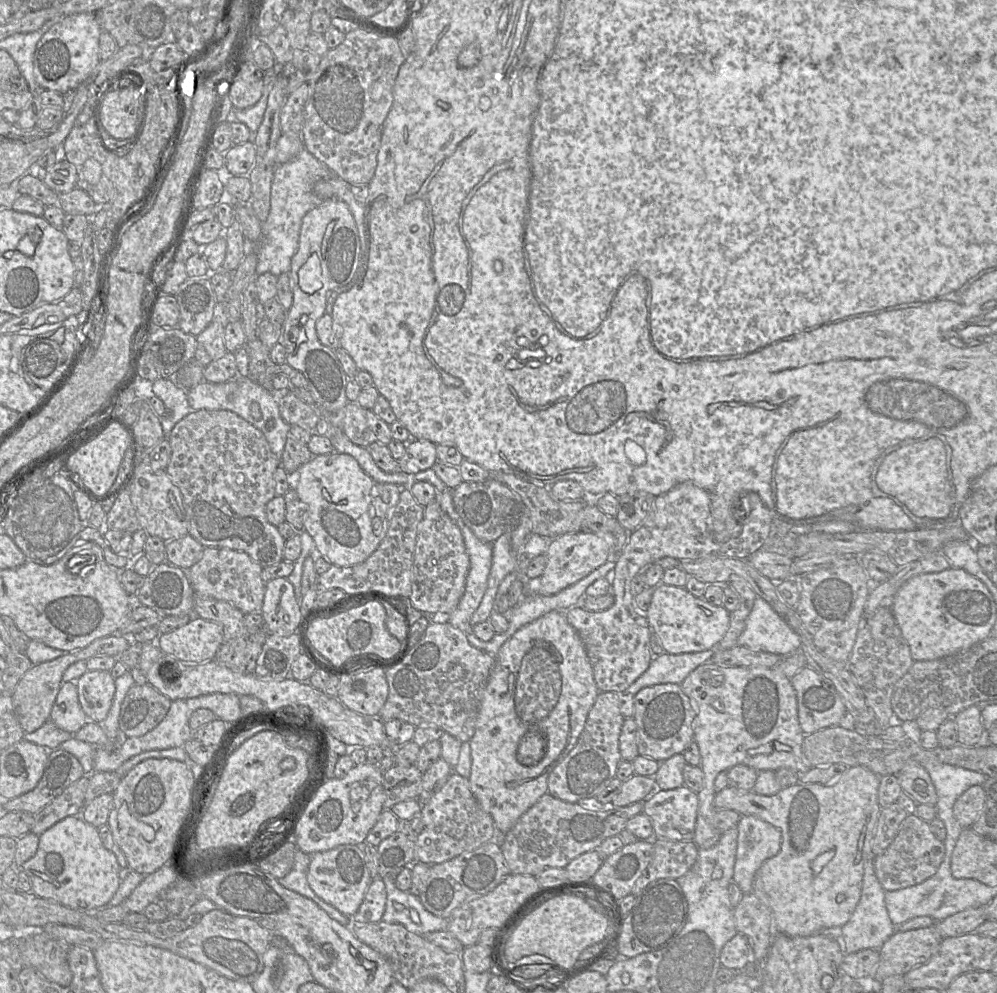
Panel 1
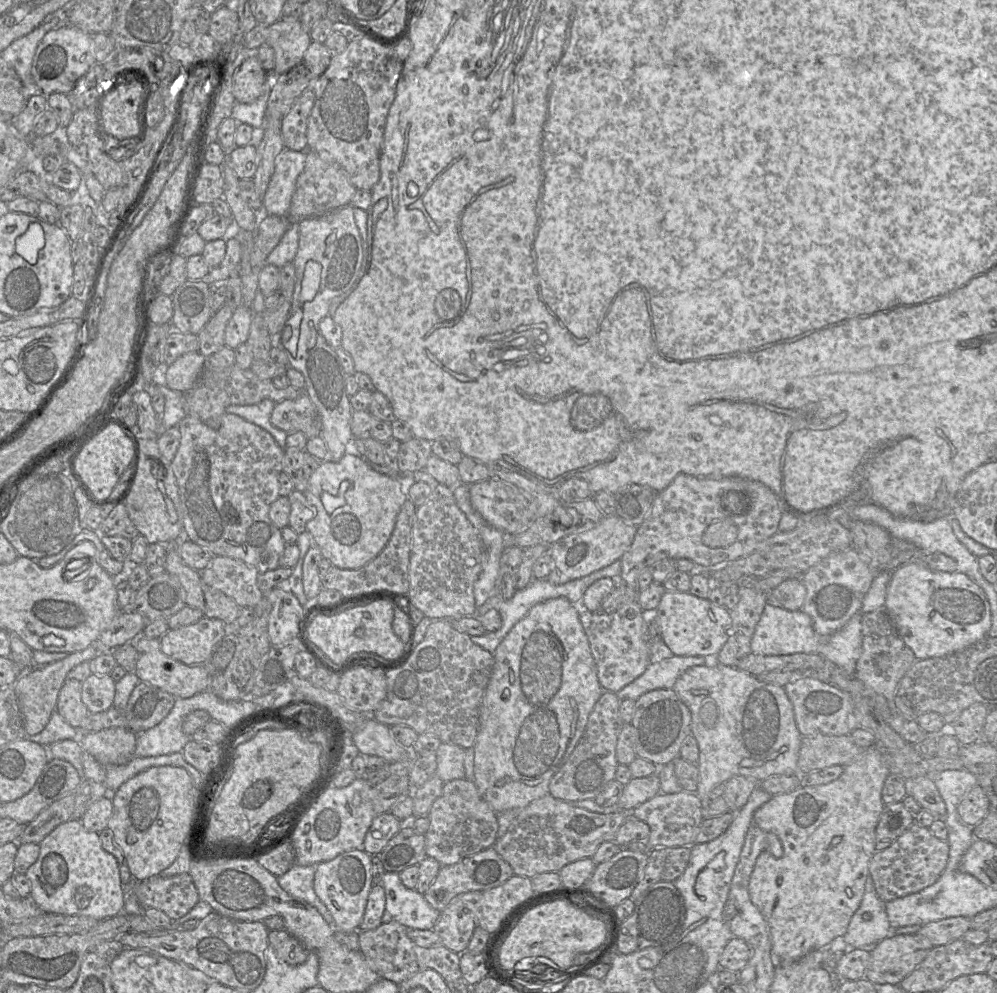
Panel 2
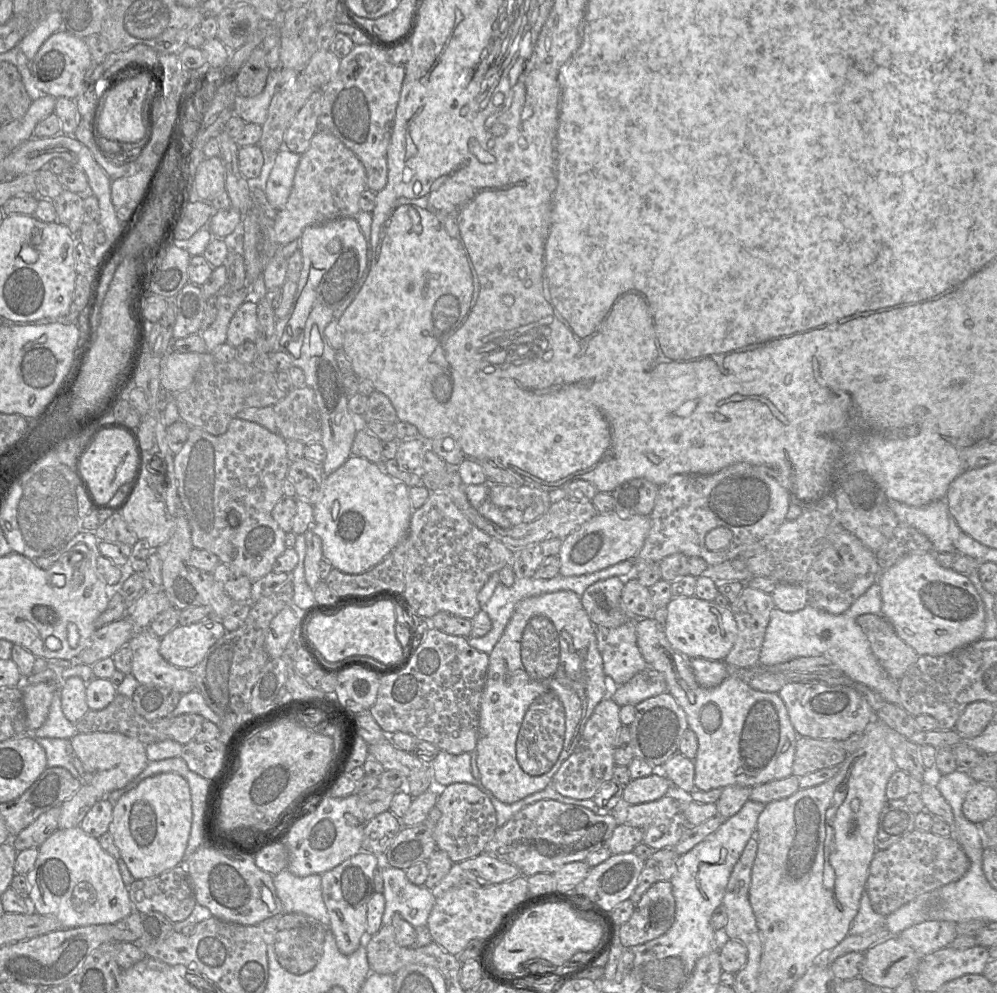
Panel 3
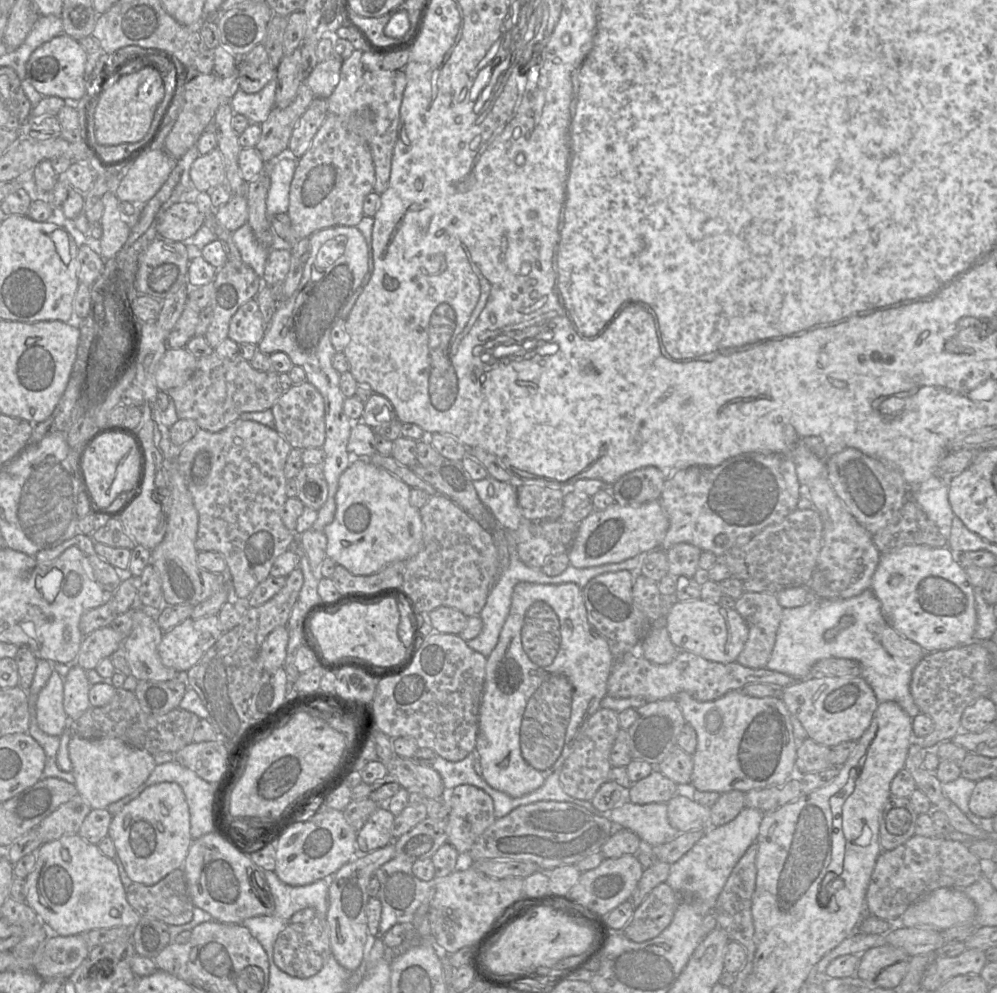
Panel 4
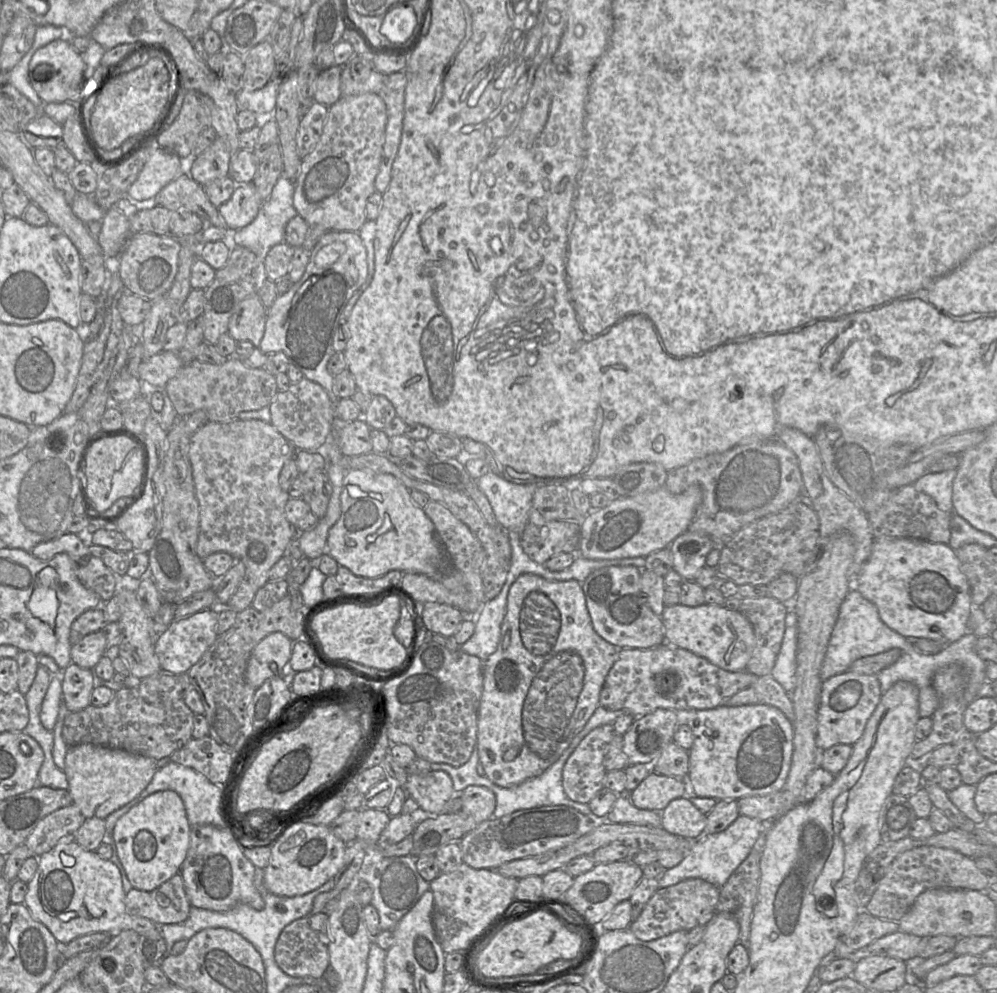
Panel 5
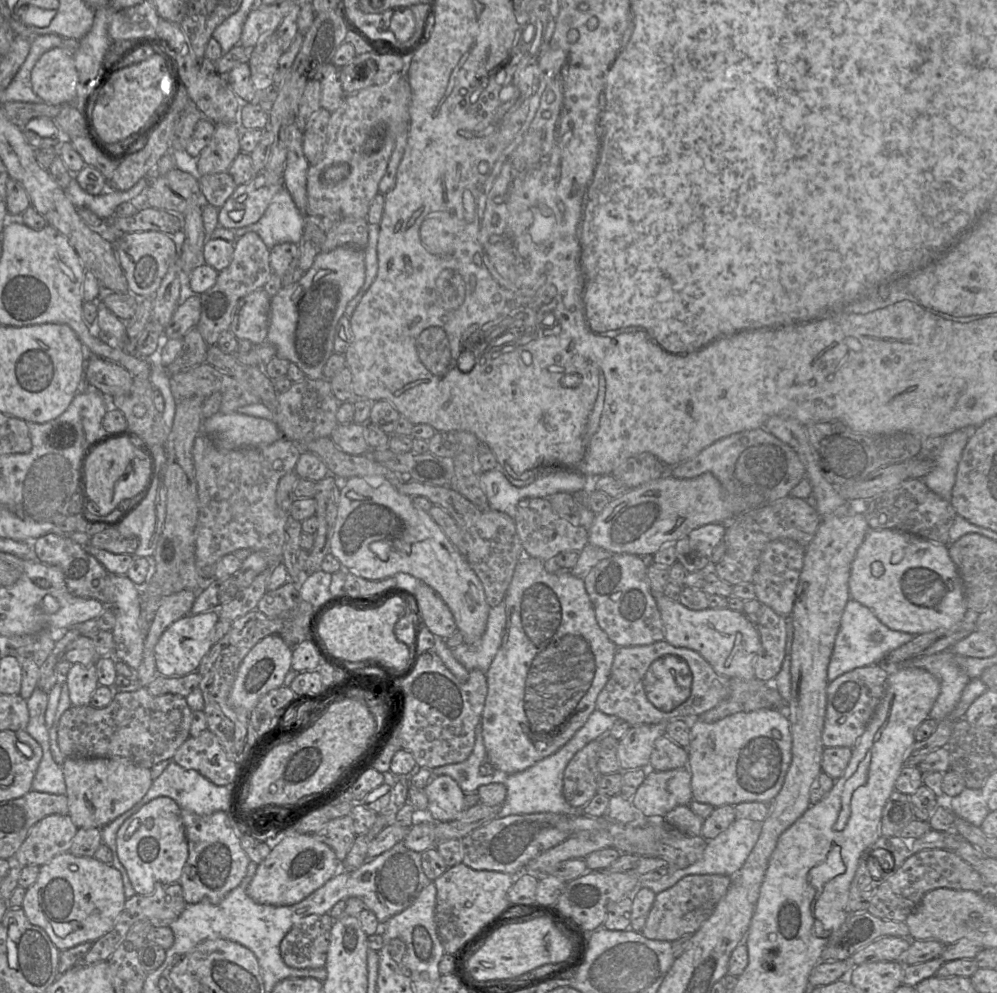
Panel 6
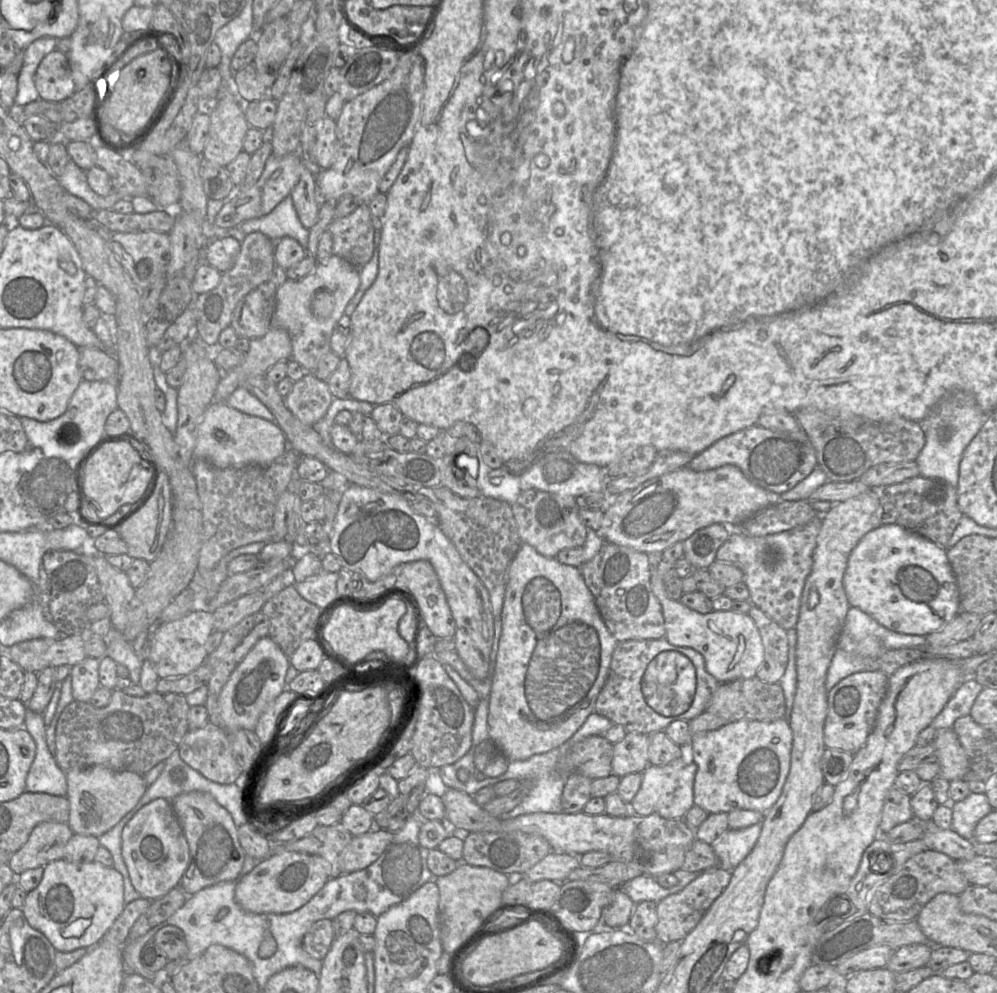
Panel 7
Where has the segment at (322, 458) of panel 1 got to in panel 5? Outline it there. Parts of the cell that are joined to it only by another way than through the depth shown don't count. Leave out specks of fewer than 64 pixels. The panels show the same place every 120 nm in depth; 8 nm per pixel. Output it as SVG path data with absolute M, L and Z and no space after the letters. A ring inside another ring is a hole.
M371 469L348 470L343 479L340 503L340 517L329 529L326 544L326 553L340 566L349 569L356 576L365 578L380 577L392 570L419 573L440 582L453 594L467 591L461 574L452 569L449 556L433 522L423 508L412 501L410 490L394 476Z

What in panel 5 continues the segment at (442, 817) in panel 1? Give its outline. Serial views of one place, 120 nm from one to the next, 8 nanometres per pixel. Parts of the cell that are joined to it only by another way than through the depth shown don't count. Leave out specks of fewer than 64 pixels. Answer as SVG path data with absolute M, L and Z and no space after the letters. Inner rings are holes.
M470 785L461 792L461 811L480 823L493 817L496 807L495 794L488 788Z

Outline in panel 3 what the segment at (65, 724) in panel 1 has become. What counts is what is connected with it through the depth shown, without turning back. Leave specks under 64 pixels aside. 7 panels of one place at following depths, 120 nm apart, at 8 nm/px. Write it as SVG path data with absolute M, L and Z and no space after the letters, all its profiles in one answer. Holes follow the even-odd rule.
M79 676L68 678L61 685L61 708L73 724L90 710L86 702L86 685Z

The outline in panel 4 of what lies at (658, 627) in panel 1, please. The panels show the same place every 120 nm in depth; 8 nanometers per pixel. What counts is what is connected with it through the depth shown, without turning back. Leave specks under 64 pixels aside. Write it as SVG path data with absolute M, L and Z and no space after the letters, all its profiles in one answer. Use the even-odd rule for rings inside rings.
M702 599L676 602L664 617L663 623L672 643L679 651L691 652L712 662L736 662L748 638L748 626L734 608L724 608L719 603L710 603Z

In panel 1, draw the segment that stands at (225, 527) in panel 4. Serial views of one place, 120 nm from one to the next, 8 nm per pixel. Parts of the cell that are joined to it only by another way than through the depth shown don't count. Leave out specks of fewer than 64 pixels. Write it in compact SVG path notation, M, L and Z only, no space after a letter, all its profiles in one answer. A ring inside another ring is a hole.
M200 409L181 419L167 438L171 456L165 471L181 491L189 534L204 547L243 551L263 568L284 560L286 540L266 515L267 503L276 496L274 472L280 460L271 451L263 433L232 411Z

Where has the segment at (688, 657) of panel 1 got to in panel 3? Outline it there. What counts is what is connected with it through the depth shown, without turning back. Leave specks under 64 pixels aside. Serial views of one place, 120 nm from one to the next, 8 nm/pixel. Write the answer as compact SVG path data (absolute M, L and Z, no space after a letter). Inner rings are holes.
M651 670L638 673L625 684L615 686L611 699L620 707L637 705L648 698L667 691L665 681Z

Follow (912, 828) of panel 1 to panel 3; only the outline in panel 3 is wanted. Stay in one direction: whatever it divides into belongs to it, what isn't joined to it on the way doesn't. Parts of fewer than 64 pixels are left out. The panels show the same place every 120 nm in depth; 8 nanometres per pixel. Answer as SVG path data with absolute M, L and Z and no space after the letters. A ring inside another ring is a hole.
M914 829L904 838L885 850L876 850L869 868L866 892L873 910L887 916L915 897L961 879L970 868L970 860L959 843L951 836L942 837Z

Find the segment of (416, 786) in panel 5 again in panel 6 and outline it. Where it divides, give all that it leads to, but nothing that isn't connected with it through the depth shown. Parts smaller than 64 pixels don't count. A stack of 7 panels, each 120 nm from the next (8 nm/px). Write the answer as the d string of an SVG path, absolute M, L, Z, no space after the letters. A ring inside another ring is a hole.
M437 776L423 789L428 799L427 809L435 822L454 820L466 809L466 794L450 776Z

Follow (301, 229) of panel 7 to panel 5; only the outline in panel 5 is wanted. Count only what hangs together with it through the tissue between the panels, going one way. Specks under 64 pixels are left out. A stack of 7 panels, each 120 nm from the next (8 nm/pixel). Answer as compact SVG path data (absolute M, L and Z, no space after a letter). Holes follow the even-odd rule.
M281 175L270 196L262 203L255 219L248 225L231 232L229 239L232 246L245 247L264 261L273 246L285 241L286 225L298 214L293 205L294 188L294 182L285 175Z

